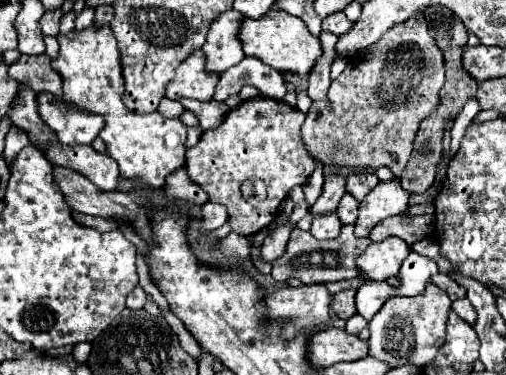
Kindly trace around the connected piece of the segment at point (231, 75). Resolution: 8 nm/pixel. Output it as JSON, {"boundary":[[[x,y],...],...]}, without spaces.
{"boundary":[[[244,57],[242,63],[230,67],[220,75],[220,81],[216,85],[216,93],[212,99],[226,101],[230,95],[240,93],[244,85],[254,85],[256,89],[260,89],[262,95],[278,101],[286,95],[286,85],[278,71],[274,71],[272,67],[264,65],[258,59]]]}

